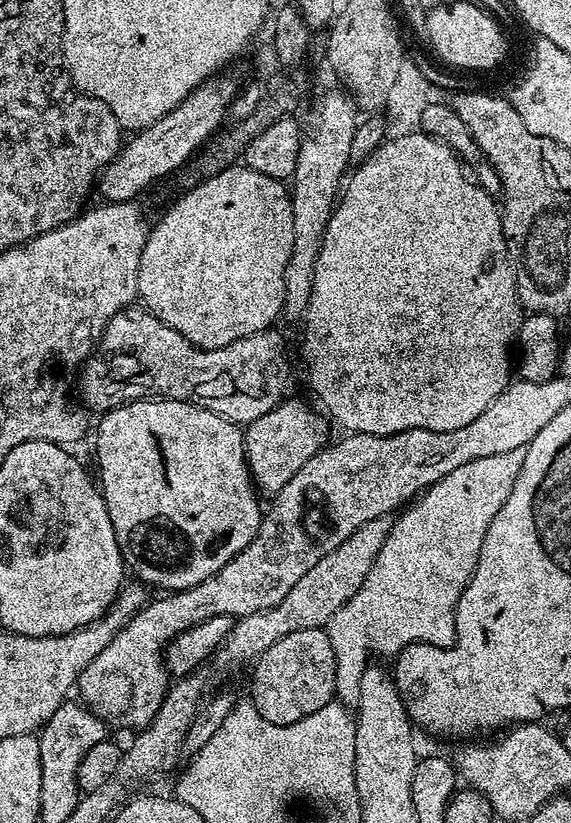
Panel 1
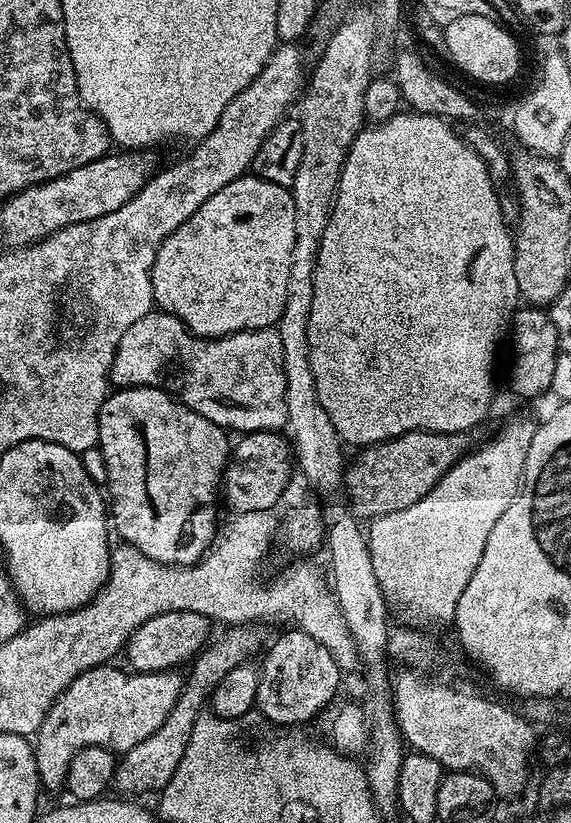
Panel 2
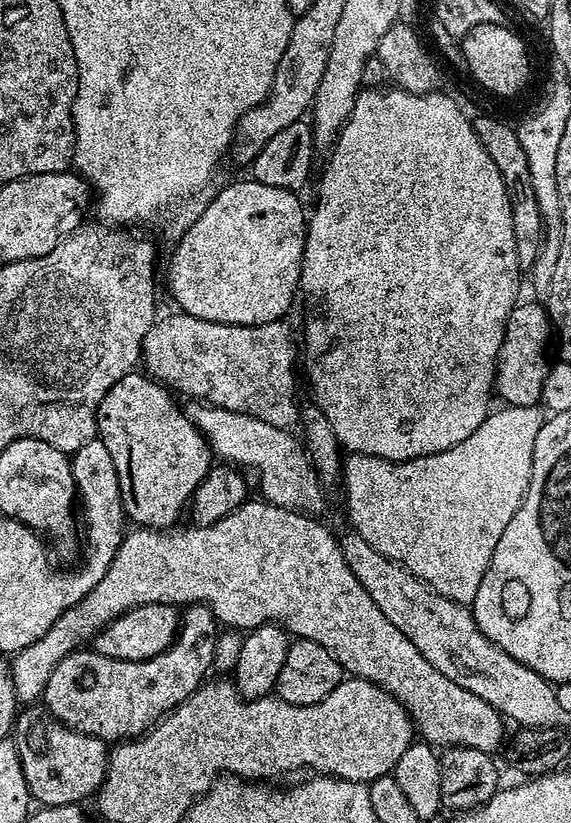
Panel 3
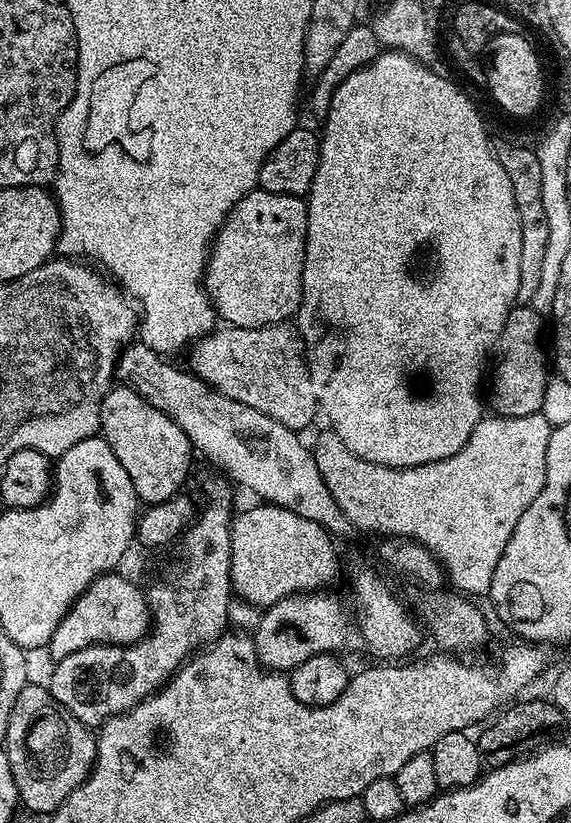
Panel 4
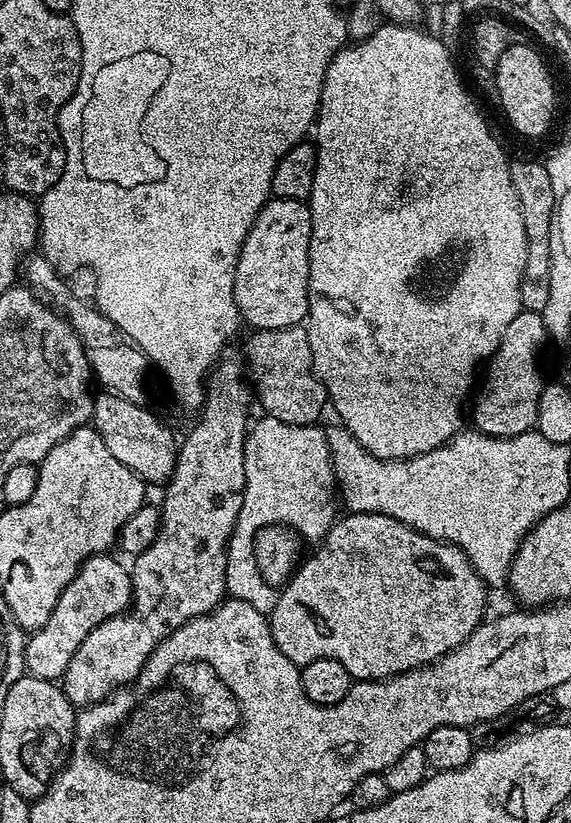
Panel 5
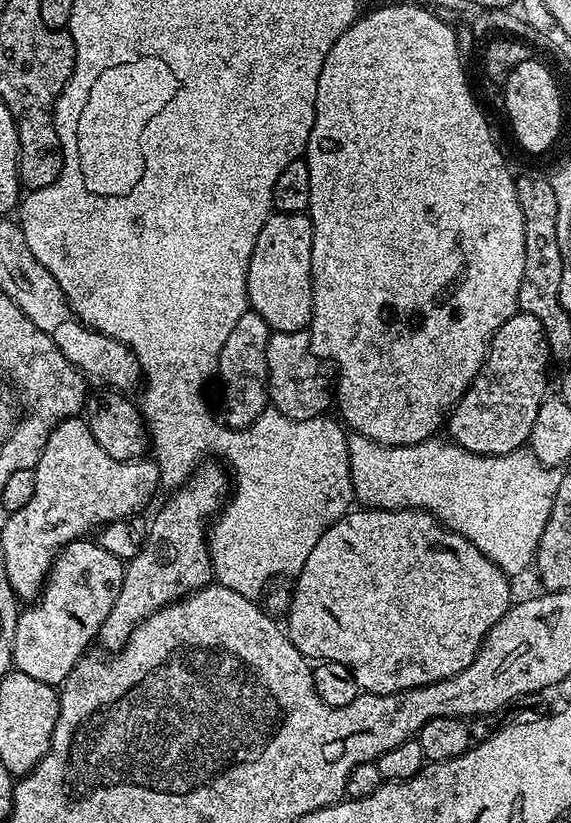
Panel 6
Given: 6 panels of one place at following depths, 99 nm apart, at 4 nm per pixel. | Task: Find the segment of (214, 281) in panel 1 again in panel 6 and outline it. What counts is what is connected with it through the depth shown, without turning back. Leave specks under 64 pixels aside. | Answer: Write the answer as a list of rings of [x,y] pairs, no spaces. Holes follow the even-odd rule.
[[[277,212],[269,216],[254,242],[246,278],[249,309],[266,318],[272,332],[303,332],[312,322],[312,218],[302,212]]]

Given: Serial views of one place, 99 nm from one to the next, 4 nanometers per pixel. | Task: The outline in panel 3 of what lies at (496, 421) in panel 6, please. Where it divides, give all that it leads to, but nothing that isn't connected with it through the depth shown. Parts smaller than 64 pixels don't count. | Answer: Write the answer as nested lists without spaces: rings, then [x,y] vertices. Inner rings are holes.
[[[517,303],[510,310],[508,321],[504,323],[504,337],[500,343],[500,352],[496,356],[494,365],[494,392],[497,397],[501,396],[503,403],[508,406],[536,406],[540,404],[542,386],[546,382],[546,374],[550,367],[548,360],[548,332],[550,336],[550,321],[548,309],[543,303],[524,304]]]

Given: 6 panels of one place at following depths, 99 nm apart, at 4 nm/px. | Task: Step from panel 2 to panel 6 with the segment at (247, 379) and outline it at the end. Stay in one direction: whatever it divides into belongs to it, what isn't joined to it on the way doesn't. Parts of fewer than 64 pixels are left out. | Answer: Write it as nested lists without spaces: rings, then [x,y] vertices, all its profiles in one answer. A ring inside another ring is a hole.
[[[307,331],[272,332],[266,346],[266,366],[268,367],[268,398],[271,407],[277,412],[286,414],[291,420],[309,420],[323,416],[334,404],[334,388],[330,376],[324,373],[325,365],[312,352],[312,338]]]

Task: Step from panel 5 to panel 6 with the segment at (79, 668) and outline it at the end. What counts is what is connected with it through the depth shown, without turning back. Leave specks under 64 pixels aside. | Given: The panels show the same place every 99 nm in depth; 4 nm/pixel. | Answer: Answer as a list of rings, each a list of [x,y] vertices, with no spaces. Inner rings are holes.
[[[251,310],[242,314],[238,322],[230,330],[230,335],[226,337],[226,342],[222,345],[222,354],[218,358],[216,376],[218,384],[220,380],[220,404],[218,400],[218,419],[227,428],[248,428],[251,424],[256,424],[263,412],[269,411],[270,401],[268,398],[268,367],[266,366],[266,346],[270,329],[266,318],[262,314]],[[204,462],[200,467],[192,473],[191,478],[185,483],[180,485],[171,493],[172,496],[160,509],[156,512],[156,517],[150,520],[148,524],[148,537],[144,540],[144,545],[138,550],[138,554],[133,560],[127,561],[124,566],[124,577],[122,578],[122,590],[118,590],[118,598],[114,602],[114,606],[110,610],[110,614],[106,614],[106,622],[102,622],[100,627],[100,634],[98,637],[98,644],[101,644],[105,653],[111,654],[113,652],[120,651],[121,648],[126,646],[126,642],[132,637],[132,631],[134,631],[142,621],[145,620],[150,614],[154,614],[158,610],[162,610],[167,604],[175,604],[177,600],[182,600],[184,597],[189,596],[191,592],[196,592],[199,588],[206,588],[209,584],[213,583],[214,577],[212,575],[212,559],[208,553],[208,534],[210,531],[210,518],[215,517],[219,513],[220,509],[224,507],[226,501],[230,496],[230,476],[226,471],[225,465],[220,462]]]

